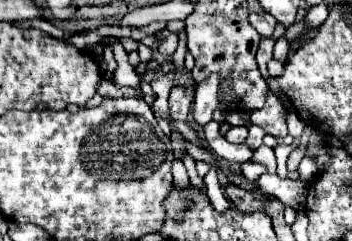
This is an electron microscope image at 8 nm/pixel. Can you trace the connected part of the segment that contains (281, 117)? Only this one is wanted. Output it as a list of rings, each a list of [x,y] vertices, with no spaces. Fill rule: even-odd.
[[[268,91],[264,107],[250,113],[250,121],[252,121],[252,125],[262,127],[266,131],[266,135],[272,135],[272,137],[278,137],[278,139],[288,135],[286,107],[280,103],[280,99],[272,91]]]

